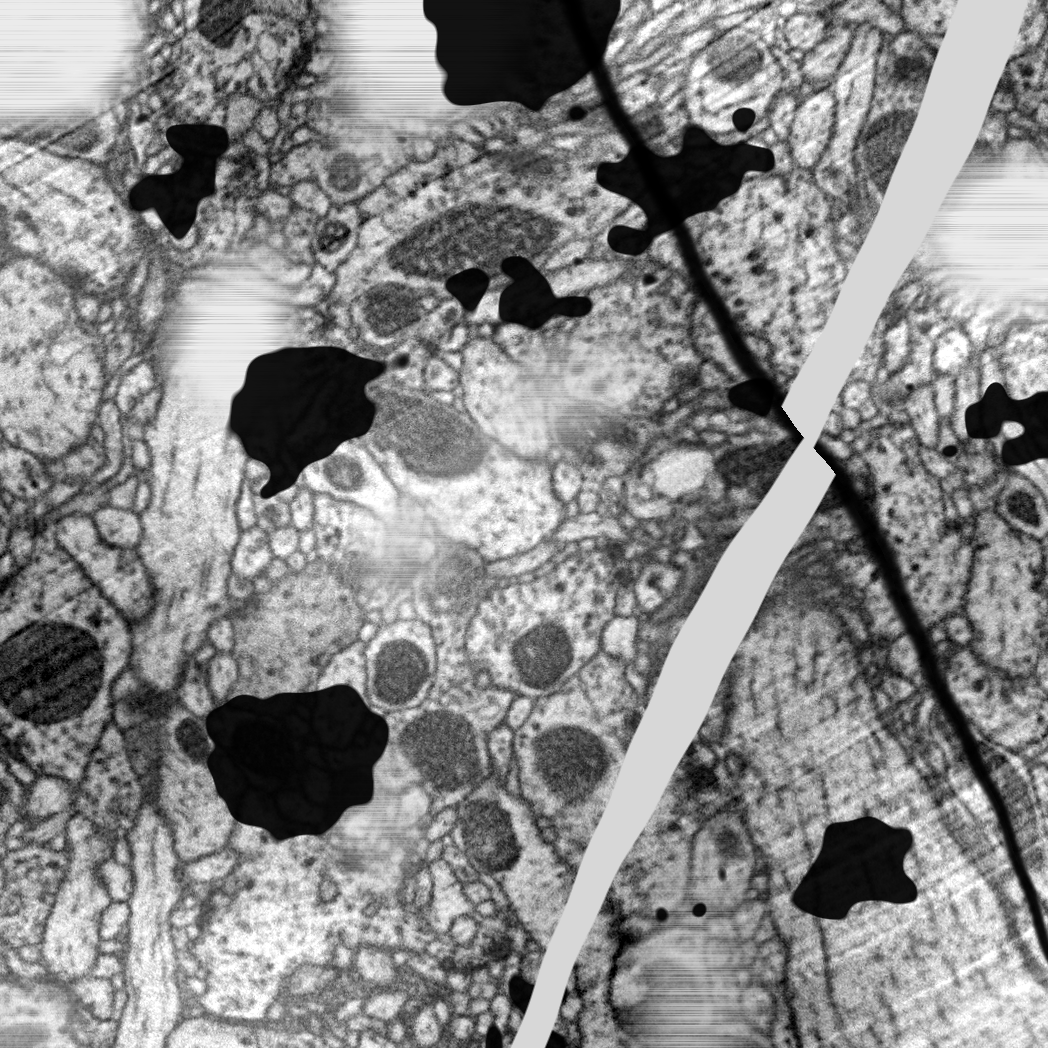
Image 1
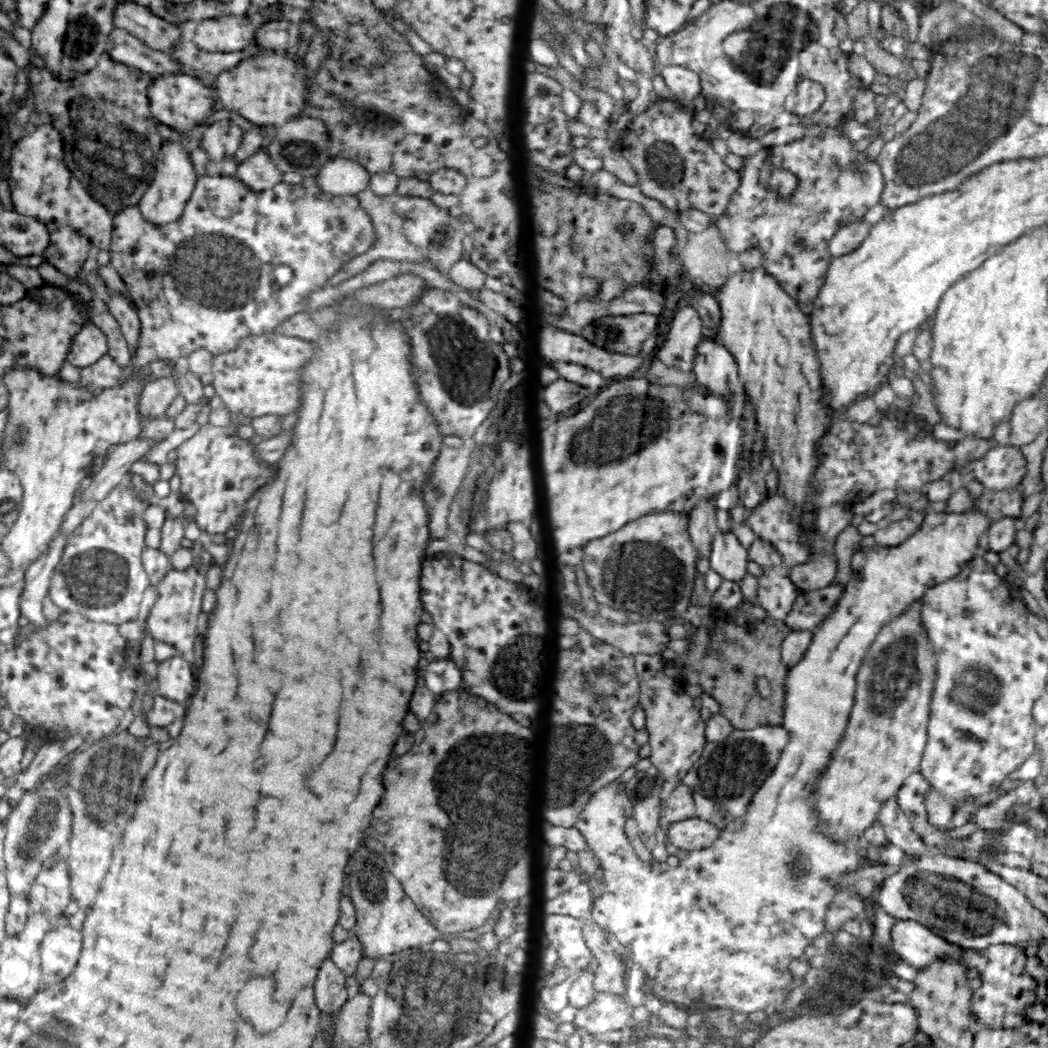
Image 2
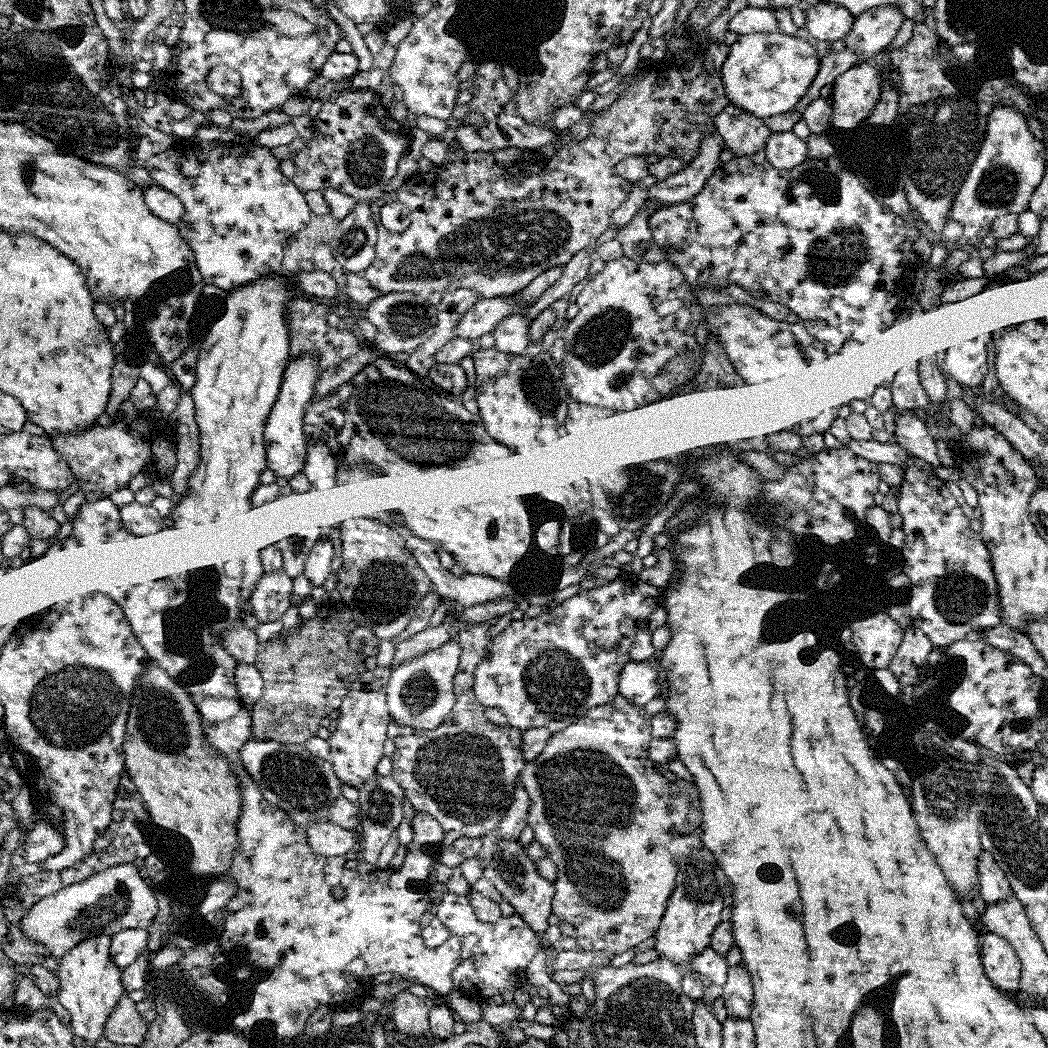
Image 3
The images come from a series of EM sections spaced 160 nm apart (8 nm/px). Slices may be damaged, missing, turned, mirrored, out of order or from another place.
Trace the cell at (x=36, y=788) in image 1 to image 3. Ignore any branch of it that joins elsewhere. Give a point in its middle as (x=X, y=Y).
(x=41, y=844)

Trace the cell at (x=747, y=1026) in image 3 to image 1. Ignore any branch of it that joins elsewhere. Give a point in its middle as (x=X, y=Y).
(x=757, y=1004)

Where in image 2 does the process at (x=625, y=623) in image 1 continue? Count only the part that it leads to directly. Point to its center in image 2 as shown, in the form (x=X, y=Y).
(x=442, y=676)

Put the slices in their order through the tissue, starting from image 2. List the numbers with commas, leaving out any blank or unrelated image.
2, 3, 1

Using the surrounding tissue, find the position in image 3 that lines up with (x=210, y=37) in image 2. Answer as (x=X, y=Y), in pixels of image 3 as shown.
(x=842, y=22)

